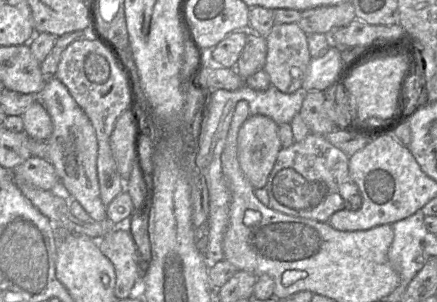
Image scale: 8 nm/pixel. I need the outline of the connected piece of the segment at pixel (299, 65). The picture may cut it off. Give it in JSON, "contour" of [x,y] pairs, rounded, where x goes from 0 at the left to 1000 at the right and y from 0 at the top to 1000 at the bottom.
{"contour":[[[680,76],[627,79],[606,129],[611,185],[602,232],[613,245],[620,278],[654,311],[689,295],[714,195],[703,113]]]}

